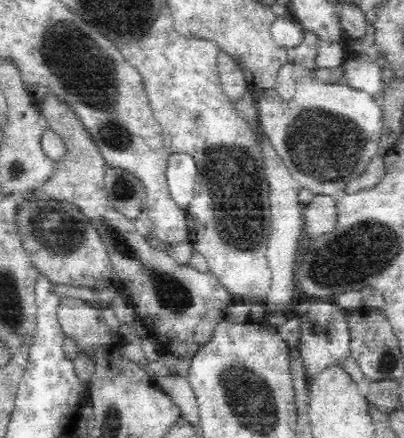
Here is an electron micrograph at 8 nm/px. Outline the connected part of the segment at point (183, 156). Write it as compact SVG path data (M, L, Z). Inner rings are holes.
M175 152L168 156L165 177L172 201L185 208L193 197L195 187L195 161L187 153Z

